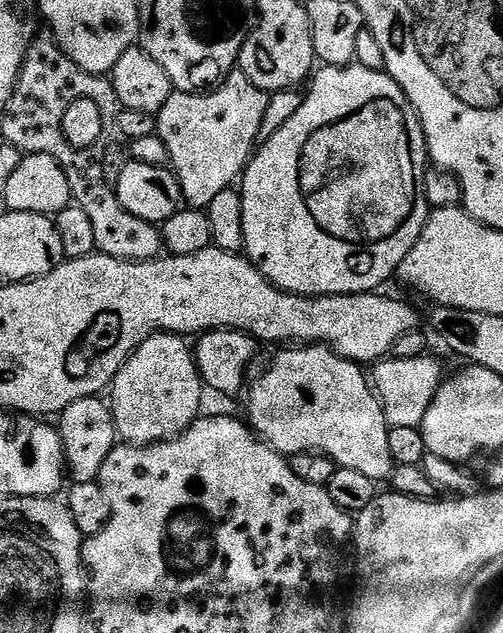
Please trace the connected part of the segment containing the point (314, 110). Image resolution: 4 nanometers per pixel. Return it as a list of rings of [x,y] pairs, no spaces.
[[[357,63],[345,67],[322,65],[313,74],[309,85],[310,90],[305,90],[300,103],[300,111],[296,111],[296,115],[292,115],[292,119],[288,119],[288,123],[284,123],[284,127],[276,131],[276,135],[261,142],[260,148],[250,158],[246,172],[240,178],[244,207],[244,253],[277,289],[283,289],[285,293],[298,293],[302,297],[373,293],[381,290],[381,285],[397,274],[408,251],[416,247],[416,239],[420,239],[422,229],[431,215],[430,204],[424,195],[424,175],[428,168],[426,136],[408,95],[404,95],[400,83],[396,83],[396,79],[392,79],[385,71],[372,71]]]

